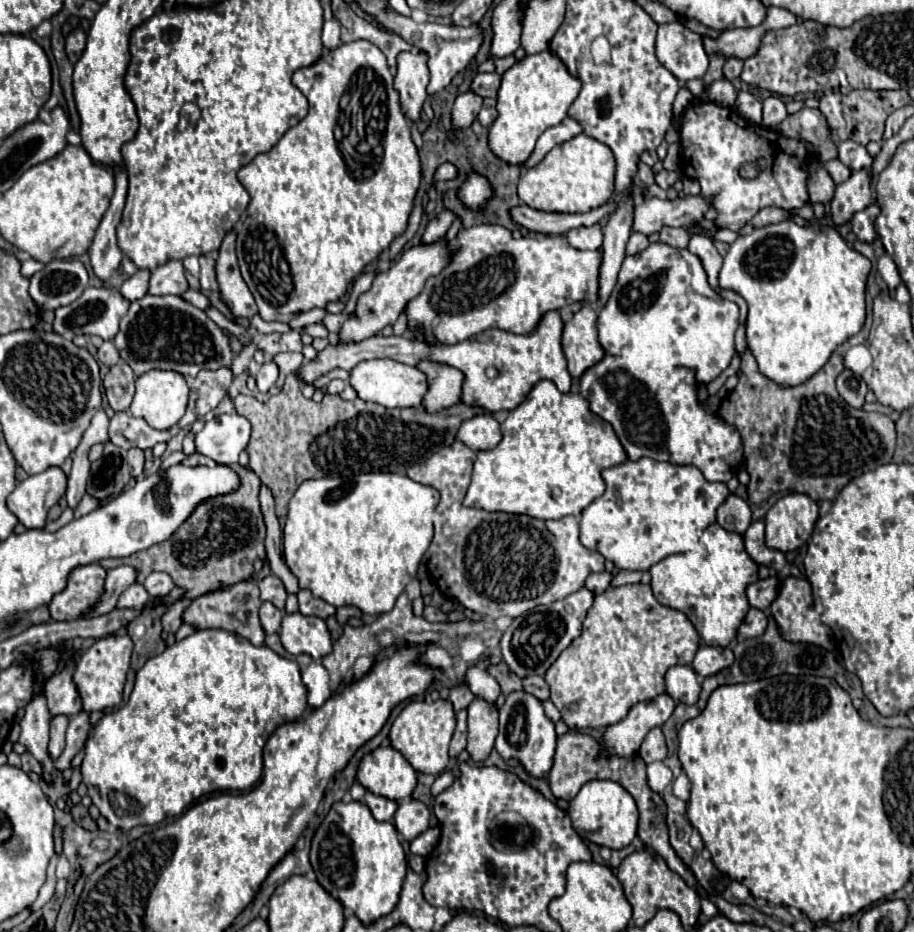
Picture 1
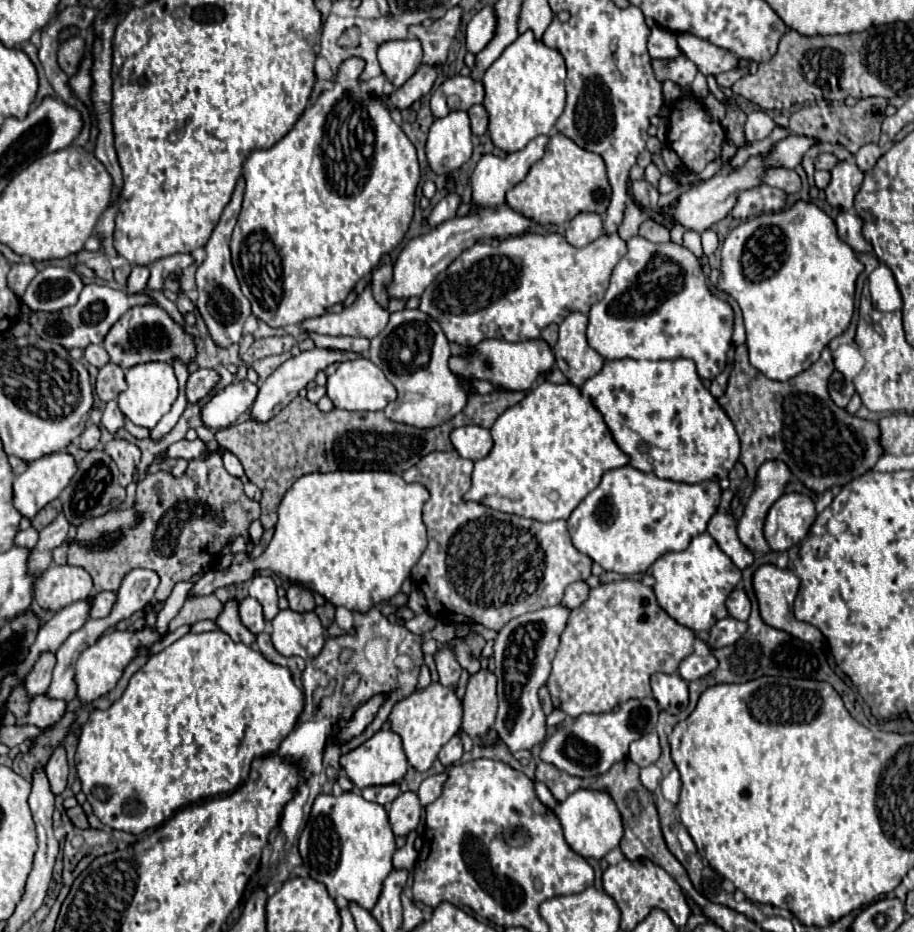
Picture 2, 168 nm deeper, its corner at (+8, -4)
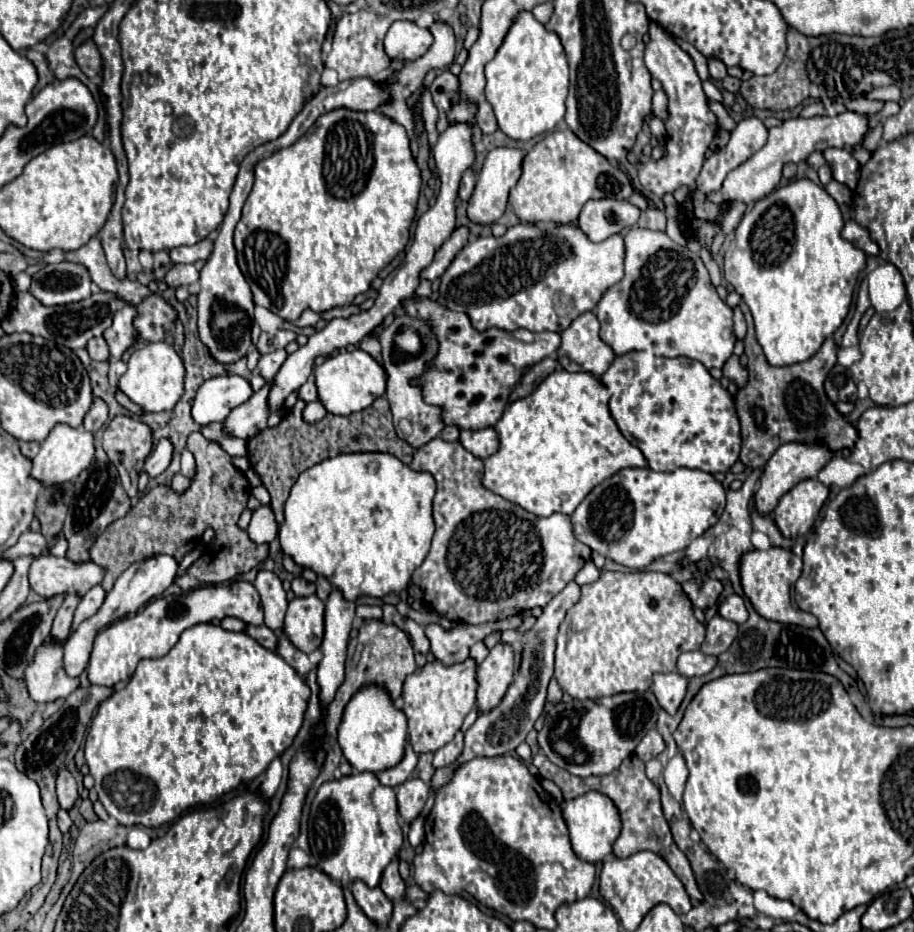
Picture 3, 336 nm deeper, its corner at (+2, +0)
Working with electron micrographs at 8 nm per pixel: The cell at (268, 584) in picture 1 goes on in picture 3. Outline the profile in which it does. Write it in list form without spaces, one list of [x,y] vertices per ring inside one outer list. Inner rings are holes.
[[[261,569],[257,573],[257,579],[253,585],[261,597],[265,625],[273,631],[283,629],[283,619],[285,619],[285,611],[287,611],[287,597],[285,597],[285,589],[281,585],[281,579],[275,573]]]

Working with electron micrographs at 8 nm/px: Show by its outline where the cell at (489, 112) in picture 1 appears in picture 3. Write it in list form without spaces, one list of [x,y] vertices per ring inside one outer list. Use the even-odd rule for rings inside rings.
[[[479,99],[479,111],[477,111],[477,127],[483,131],[483,133],[495,133],[497,131],[497,119],[495,119],[495,113],[491,109],[491,105],[487,103],[487,99]]]

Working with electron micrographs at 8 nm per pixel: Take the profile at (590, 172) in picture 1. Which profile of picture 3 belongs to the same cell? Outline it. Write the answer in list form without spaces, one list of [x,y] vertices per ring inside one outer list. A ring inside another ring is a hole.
[[[563,129],[547,133],[523,157],[521,177],[509,193],[509,203],[513,213],[525,223],[551,221],[565,225],[577,221],[581,207],[589,199],[629,199],[631,193],[631,181],[617,165],[611,165],[571,129]]]

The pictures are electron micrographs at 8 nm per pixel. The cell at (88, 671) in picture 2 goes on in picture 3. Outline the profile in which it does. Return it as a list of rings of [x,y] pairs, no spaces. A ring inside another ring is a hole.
[[[233,581],[227,585],[199,587],[179,595],[165,595],[161,599],[153,599],[135,615],[115,621],[95,637],[91,659],[87,665],[89,681],[93,685],[105,685],[105,687],[123,683],[131,677],[131,673],[135,671],[141,659],[165,657],[185,629],[197,623],[209,623],[213,619],[221,621],[223,617],[237,617],[247,625],[263,623],[259,593],[249,581]]]

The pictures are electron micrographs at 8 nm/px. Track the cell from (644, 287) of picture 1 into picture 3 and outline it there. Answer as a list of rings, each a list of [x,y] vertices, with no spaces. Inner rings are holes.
[[[631,227],[625,235],[625,277],[613,285],[597,305],[597,317],[601,323],[601,339],[623,355],[629,351],[651,351],[657,357],[689,357],[701,361],[707,369],[723,367],[733,355],[733,311],[725,305],[701,261],[701,257],[683,245],[677,245],[663,231],[651,231]]]

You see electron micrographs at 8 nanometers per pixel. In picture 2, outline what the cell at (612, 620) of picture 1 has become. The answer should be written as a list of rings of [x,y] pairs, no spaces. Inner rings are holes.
[[[629,579],[601,583],[589,593],[589,599],[569,615],[569,623],[561,635],[561,645],[547,679],[551,701],[555,709],[577,719],[583,713],[609,713],[613,707],[629,699],[645,699],[651,695],[649,677],[657,671],[677,673],[679,663],[693,653],[693,641],[695,633],[679,625],[657,605],[651,587]]]

